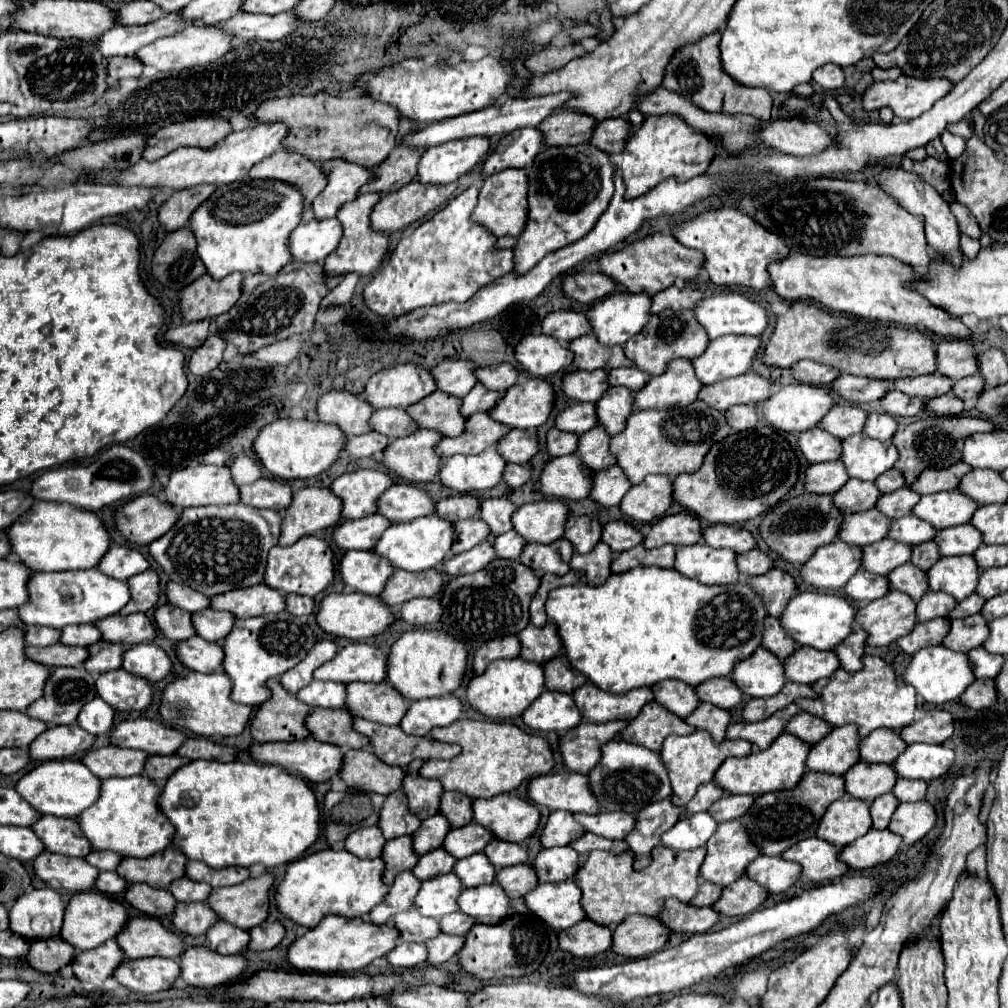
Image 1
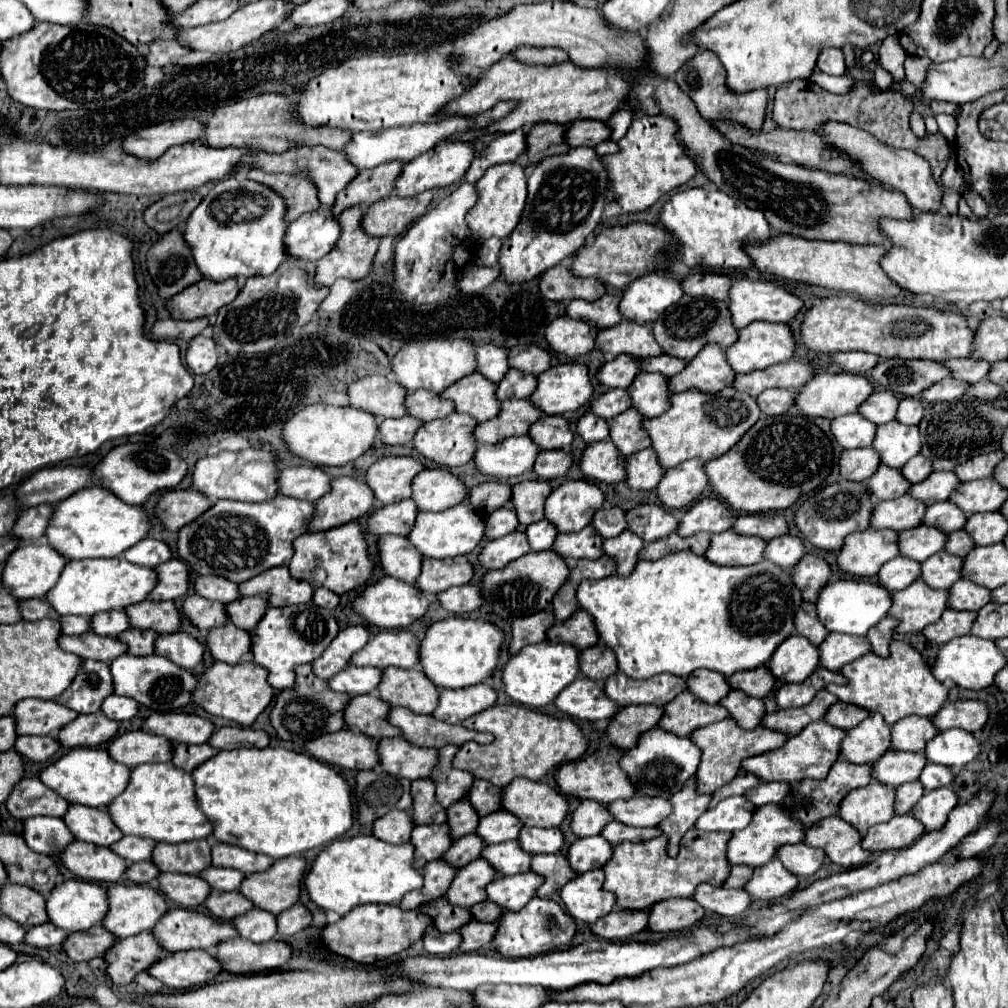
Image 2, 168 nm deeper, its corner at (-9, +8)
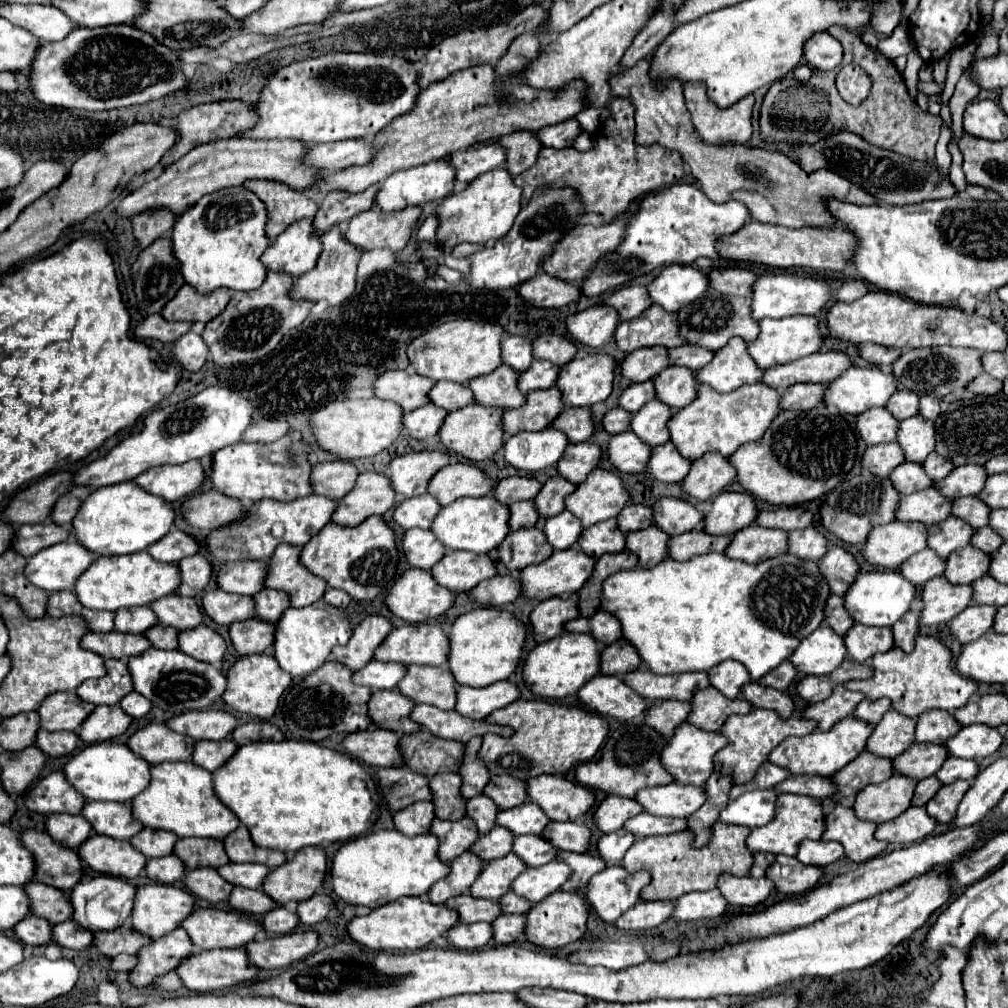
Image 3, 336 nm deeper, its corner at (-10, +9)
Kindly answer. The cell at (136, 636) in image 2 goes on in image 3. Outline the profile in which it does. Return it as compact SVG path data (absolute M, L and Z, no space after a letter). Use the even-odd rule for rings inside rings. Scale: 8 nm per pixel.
M154 625L154 629L148 629L144 635L150 639L150 643L158 649L178 649L178 629Z

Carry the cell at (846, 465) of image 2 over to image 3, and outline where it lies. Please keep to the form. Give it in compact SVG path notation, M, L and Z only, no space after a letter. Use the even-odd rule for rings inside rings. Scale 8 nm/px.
M882 443L866 449L862 457L862 467L878 477L888 477L904 461L906 457L898 443Z

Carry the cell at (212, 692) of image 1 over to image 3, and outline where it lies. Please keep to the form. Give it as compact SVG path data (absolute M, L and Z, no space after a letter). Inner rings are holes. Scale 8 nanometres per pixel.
M248 655L242 657L236 665L230 667L228 671L228 687L226 693L222 695L222 699L236 711L240 713L248 713L252 717L260 717L260 719L270 719L276 709L278 709L278 701L284 693L284 689L290 685L292 677L290 673L286 673L284 669L280 669L278 661L272 655Z

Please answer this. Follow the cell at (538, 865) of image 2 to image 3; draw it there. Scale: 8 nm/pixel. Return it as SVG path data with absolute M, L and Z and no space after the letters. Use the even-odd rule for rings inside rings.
M558 853L556 861L566 861L574 869L570 881L566 881L566 885L562 887L564 891L584 889L590 883L590 877L606 869L606 863L602 859L588 853Z

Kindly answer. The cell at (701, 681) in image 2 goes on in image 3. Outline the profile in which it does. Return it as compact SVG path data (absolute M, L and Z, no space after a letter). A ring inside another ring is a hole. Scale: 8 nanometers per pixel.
M734 659L722 661L714 669L710 669L708 675L710 675L712 687L722 691L728 699L736 699L742 687L750 681L750 673L746 671L746 667Z

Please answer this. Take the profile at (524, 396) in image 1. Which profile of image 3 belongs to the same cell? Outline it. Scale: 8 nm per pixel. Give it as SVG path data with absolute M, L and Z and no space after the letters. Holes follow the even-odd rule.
M604 353L576 357L562 365L556 385L562 389L564 405L590 407L594 403L606 401L612 393L616 367L618 361Z

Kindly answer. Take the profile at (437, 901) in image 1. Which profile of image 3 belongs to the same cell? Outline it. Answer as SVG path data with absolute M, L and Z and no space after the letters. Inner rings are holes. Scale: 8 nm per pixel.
M516 853L490 861L486 863L486 869L482 869L482 877L470 887L470 895L478 899L500 899L510 891L512 881L522 871L526 871L526 863L516 857Z

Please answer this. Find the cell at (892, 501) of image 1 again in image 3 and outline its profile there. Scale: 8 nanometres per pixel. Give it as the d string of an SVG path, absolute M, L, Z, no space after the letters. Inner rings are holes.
M964 465L964 467L956 467L956 471L946 477L944 481L936 481L934 485L938 485L938 489L942 489L942 493L946 493L952 499L958 499L962 495L978 495L984 489L984 483L988 479L988 473L984 467L980 465Z

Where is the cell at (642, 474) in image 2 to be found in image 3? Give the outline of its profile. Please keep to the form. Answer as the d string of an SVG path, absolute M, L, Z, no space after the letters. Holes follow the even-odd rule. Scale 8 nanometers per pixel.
M668 441L664 445L654 447L654 453L648 463L648 471L664 483L674 483L674 481L682 481L688 475L690 465L692 461L686 459L672 441Z

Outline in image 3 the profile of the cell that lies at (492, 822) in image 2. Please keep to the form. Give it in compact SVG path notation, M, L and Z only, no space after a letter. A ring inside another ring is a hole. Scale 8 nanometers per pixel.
M526 801L520 807L498 813L498 825L510 829L514 835L528 835L528 833L540 835L548 823L550 819L546 817L546 813L532 801Z

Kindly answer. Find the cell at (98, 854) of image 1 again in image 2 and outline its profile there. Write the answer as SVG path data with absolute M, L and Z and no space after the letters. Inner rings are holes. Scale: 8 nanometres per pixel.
M123 836L117 840L113 846L109 846L117 856L121 856L127 862L139 862L139 860L149 860L151 850L155 842L149 842L149 838L133 838L133 836Z

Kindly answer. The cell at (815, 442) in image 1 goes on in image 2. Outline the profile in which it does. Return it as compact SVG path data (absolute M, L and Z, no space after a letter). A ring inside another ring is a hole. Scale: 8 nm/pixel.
M845 414L831 420L831 436L847 450L871 446L875 428L877 426L873 422L865 422L865 418L861 418L859 414Z

